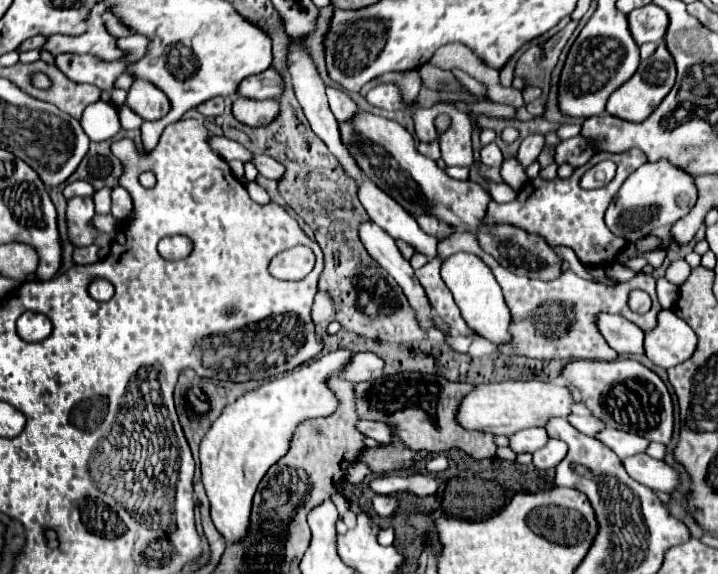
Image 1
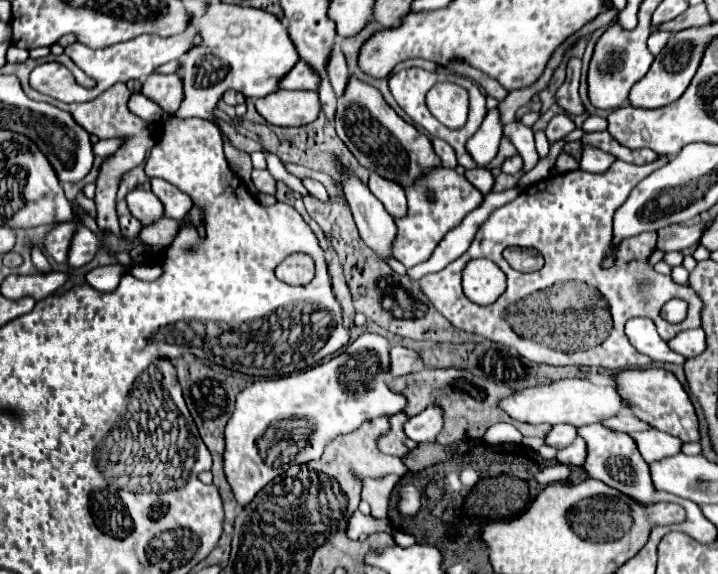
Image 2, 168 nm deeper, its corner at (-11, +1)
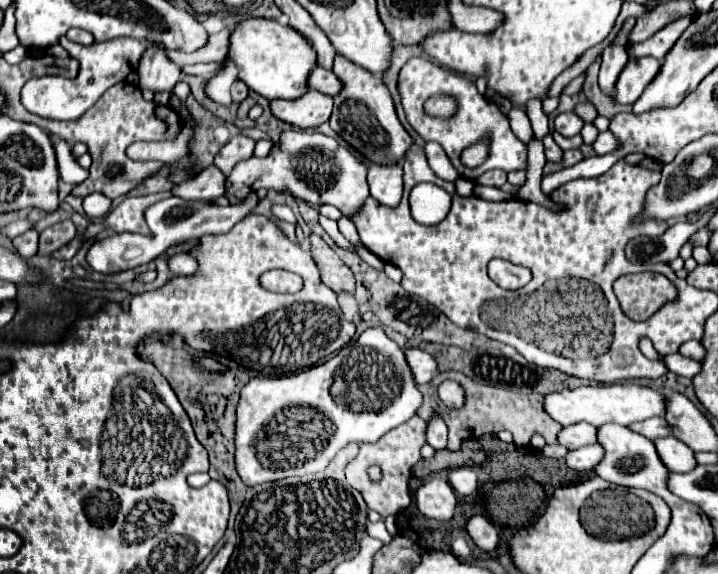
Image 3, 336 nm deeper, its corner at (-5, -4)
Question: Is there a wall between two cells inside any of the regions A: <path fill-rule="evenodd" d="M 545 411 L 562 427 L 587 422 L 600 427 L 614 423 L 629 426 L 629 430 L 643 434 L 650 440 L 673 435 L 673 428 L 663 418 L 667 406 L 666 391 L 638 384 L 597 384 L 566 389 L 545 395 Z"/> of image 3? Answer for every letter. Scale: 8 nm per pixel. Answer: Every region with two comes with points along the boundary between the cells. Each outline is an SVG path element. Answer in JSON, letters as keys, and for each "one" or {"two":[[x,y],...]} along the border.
{"A":{"two":[[662,417],[649,417],[628,425]]}}

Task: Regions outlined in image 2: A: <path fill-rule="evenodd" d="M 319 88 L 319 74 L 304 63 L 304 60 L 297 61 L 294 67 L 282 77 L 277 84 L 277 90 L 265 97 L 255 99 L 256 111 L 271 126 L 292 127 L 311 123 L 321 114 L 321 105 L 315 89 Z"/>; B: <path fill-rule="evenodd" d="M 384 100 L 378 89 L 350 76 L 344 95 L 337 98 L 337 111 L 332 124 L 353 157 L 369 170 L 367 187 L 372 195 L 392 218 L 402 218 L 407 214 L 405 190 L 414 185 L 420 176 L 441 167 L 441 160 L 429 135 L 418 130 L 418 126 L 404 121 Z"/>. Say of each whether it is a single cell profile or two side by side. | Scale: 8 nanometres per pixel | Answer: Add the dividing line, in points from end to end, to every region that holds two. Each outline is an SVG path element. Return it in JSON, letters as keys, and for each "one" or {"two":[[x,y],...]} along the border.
{"A":{"two":[[277,89],[296,89],[314,90]]},"B":{"two":[[370,173],[375,172],[385,178],[394,180],[405,189]]}}

